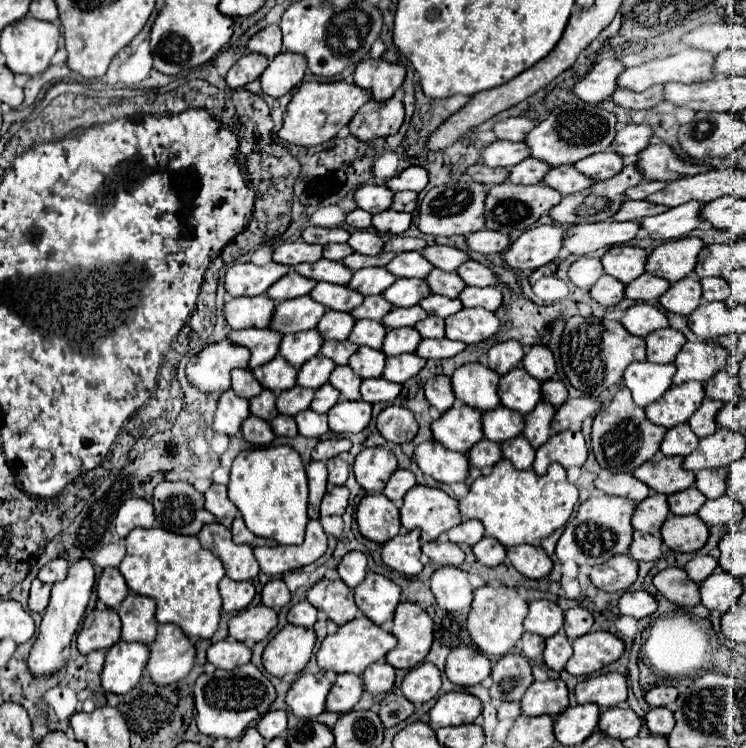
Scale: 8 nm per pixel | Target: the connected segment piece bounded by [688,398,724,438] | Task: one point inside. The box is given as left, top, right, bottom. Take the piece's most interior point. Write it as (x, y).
(703, 421)

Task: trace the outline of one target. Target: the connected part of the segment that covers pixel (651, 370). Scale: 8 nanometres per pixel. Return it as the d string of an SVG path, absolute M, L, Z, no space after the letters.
M632 362L624 372L624 384L630 388L634 402L644 408L664 396L664 392L672 386L674 372L674 364Z

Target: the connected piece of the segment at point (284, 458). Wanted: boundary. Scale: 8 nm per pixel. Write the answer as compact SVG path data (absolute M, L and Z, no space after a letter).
M268 446L240 452L230 470L228 498L242 512L246 526L256 536L272 538L278 544L302 544L308 522L308 478L302 458L294 448Z

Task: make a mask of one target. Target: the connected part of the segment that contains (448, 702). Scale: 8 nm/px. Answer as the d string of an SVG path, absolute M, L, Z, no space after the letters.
M468 692L442 694L430 710L430 726L434 730L442 726L470 724L482 714L482 702Z

